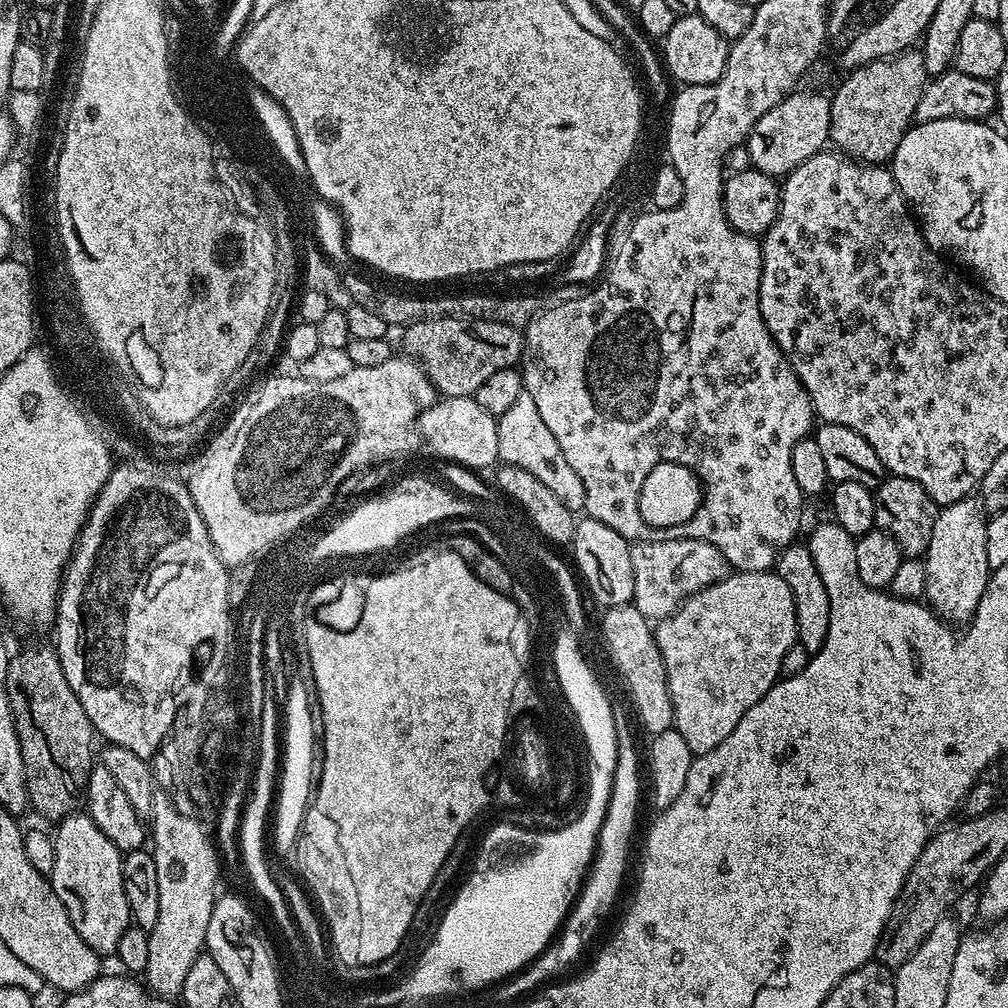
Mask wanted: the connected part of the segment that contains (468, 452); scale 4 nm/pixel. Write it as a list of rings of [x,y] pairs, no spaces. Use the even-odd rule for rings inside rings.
[[[445,396],[437,399],[435,404],[424,409],[418,421],[418,436],[428,443],[428,448],[436,456],[441,456],[441,461],[451,462],[463,468],[481,470],[491,469],[497,463],[498,457],[498,426],[497,417],[492,416],[472,396]]]

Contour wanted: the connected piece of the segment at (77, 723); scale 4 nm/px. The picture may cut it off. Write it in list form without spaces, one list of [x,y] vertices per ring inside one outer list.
[[[51,643],[28,644],[17,656],[15,653],[11,657],[6,670],[6,694],[14,726],[18,730],[18,742],[22,746],[24,785],[31,811],[36,811],[51,822],[59,822],[65,816],[79,813],[86,800],[90,770],[94,767],[94,729],[86,710],[82,710],[82,702],[78,702],[74,690],[70,690],[70,682],[66,682],[66,674],[62,674],[60,656]]]

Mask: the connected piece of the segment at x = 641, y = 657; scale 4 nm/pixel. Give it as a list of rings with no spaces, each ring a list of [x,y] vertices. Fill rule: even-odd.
[[[634,606],[609,608],[604,616],[604,644],[616,663],[615,671],[627,689],[627,699],[648,734],[665,732],[673,727],[674,706],[670,702],[670,690],[666,682],[666,666],[656,645],[650,621]]]

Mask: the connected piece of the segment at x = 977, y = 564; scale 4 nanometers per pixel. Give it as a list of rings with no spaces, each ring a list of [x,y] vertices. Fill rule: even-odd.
[[[976,498],[946,504],[937,511],[934,534],[930,534],[930,546],[924,560],[926,586],[923,599],[941,620],[953,626],[964,626],[971,621],[988,584],[990,569],[986,562],[987,525],[988,516],[984,505]]]

